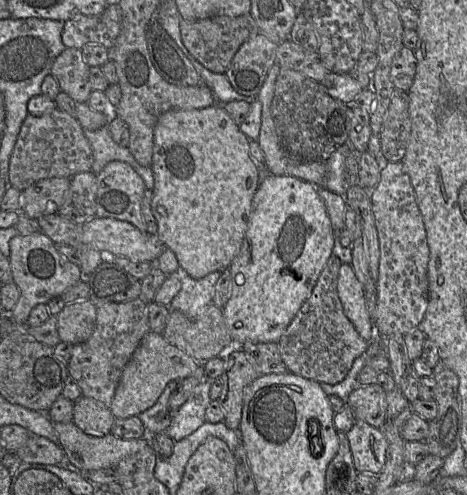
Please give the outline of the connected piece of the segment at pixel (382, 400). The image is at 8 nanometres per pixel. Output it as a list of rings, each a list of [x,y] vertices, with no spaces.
[[[378,384],[357,385],[349,395],[347,406],[353,412],[355,420],[362,420],[372,427],[380,428],[387,420],[387,393]]]

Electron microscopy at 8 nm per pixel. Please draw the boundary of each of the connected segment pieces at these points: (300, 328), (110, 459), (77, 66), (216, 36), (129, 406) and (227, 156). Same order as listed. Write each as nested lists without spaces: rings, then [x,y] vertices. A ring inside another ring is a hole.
[[[332,254],[329,257],[310,297],[303,303],[277,343],[289,372],[330,385],[342,382],[354,360],[364,355],[368,347],[368,342],[359,335],[345,315],[338,295],[337,279],[341,265],[337,256]]]
[[[73,421],[69,423],[53,423],[53,425],[59,437],[59,445],[65,452],[67,466],[81,473],[99,469],[115,469],[122,459],[143,450],[151,440],[151,437],[124,440],[112,433],[101,437],[91,436],[84,433]]]
[[[66,48],[55,59],[51,74],[62,92],[76,103],[87,103],[92,92],[89,69],[80,49]]]
[[[249,13],[237,17],[214,16],[195,21],[180,20],[180,34],[185,47],[198,62],[214,73],[225,73],[240,46],[258,33],[259,28]]]
[[[147,333],[125,366],[117,386],[110,410],[115,418],[138,416],[151,408],[167,384],[192,376],[200,363],[183,350],[170,344],[162,334]]]
[[[219,103],[202,109],[171,109],[157,120],[151,166],[154,173],[151,207],[158,225],[157,238],[174,252],[180,268],[193,279],[229,269],[240,250],[259,186],[259,169],[250,154],[249,142]]]

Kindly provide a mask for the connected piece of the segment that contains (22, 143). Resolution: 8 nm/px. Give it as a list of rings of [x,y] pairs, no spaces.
[[[57,108],[43,116],[28,113],[10,156],[8,186],[23,191],[39,180],[71,178],[81,172],[91,172],[93,161],[92,147],[76,118]]]

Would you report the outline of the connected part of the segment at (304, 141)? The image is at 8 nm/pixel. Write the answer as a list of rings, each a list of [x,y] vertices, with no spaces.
[[[280,67],[275,82],[271,115],[282,146],[294,160],[299,162],[326,162],[336,149],[349,142],[350,108],[351,105],[331,97],[320,82],[316,82],[298,71]]]

